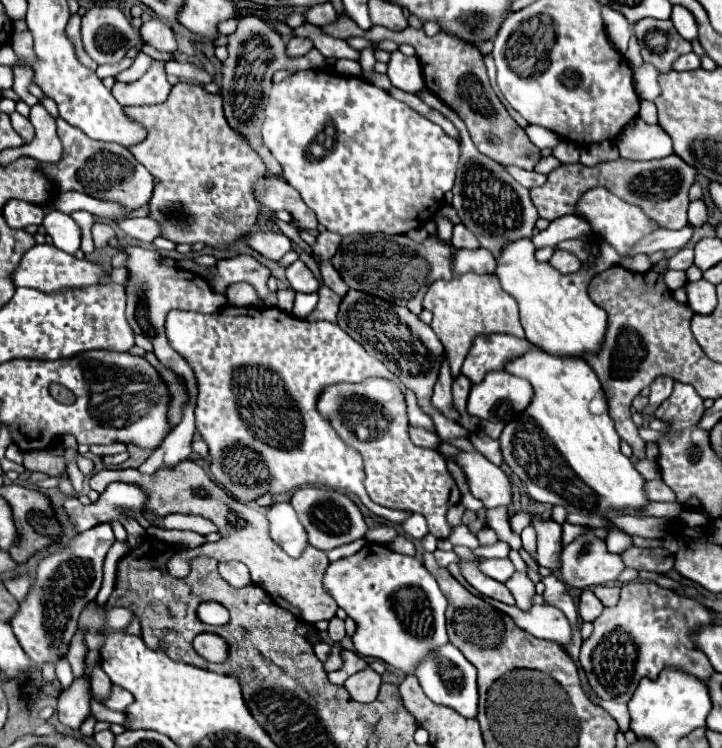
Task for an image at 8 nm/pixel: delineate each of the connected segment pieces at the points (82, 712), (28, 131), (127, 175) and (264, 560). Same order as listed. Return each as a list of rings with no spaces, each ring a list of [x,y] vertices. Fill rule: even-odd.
[[[79,678],[71,684],[69,690],[63,690],[59,696],[59,722],[79,730],[81,724],[89,718],[89,690],[87,678]]]
[[[13,112],[11,114],[11,122],[13,122],[13,128],[15,128],[15,132],[19,134],[19,136],[23,136],[27,142],[31,142],[33,140],[33,126],[31,126],[31,122],[27,120],[27,118],[23,118],[21,114],[17,114],[17,112]]]
[[[57,118],[57,134],[63,142],[63,158],[59,164],[41,164],[41,168],[45,170],[47,178],[55,184],[55,188],[59,188],[59,192],[75,190],[91,194],[93,198],[115,200],[127,206],[127,210],[135,210],[151,200],[155,178],[147,172],[145,166],[141,166],[135,160],[135,156],[129,150],[107,142],[95,142],[85,134],[79,134],[73,126],[63,122],[63,118]]]
[[[191,460],[181,462],[175,468],[161,468],[155,474],[141,474],[139,470],[128,468],[121,470],[104,469],[103,472],[97,472],[91,480],[89,486],[97,490],[99,494],[105,492],[105,488],[111,482],[127,482],[127,484],[137,484],[145,494],[147,502],[141,506],[141,510],[136,513],[129,512],[121,508],[125,513],[136,518],[139,524],[148,529],[154,526],[144,517],[144,511],[150,510],[157,516],[167,516],[167,514],[197,514],[205,516],[211,522],[215,522],[225,536],[223,540],[215,544],[205,544],[195,550],[179,550],[167,564],[167,570],[175,578],[185,578],[189,574],[189,560],[193,556],[211,556],[217,558],[219,562],[227,560],[237,560],[247,564],[251,570],[251,580],[267,590],[267,594],[275,600],[277,606],[293,612],[301,622],[319,622],[319,620],[331,620],[335,616],[335,602],[333,598],[323,590],[323,570],[327,570],[329,560],[323,550],[317,550],[313,546],[307,546],[299,558],[291,558],[283,554],[283,550],[275,548],[275,542],[271,542],[267,534],[267,518],[261,510],[249,506],[249,504],[239,504],[235,498],[231,498],[223,488],[219,488],[207,472]]]

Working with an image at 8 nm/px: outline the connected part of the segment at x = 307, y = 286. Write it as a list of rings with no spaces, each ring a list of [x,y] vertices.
[[[301,260],[293,262],[293,264],[285,270],[285,276],[287,276],[289,286],[291,286],[295,292],[311,294],[311,292],[317,292],[317,288],[319,288],[315,276],[311,274],[311,270],[309,270]]]

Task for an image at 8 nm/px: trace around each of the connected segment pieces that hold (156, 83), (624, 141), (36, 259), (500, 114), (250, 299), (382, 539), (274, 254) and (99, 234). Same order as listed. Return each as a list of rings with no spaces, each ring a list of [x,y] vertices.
[[[155,60],[139,80],[129,84],[117,82],[111,92],[123,106],[143,106],[143,104],[165,102],[171,92],[171,84],[167,82],[167,74],[165,74],[165,62]]]
[[[635,118],[623,136],[617,138],[617,148],[625,160],[655,160],[673,154],[669,134],[659,124],[651,126],[641,118]]]
[[[37,244],[29,252],[23,254],[19,266],[13,270],[11,280],[13,286],[27,286],[27,288],[37,288],[41,292],[57,292],[61,288],[83,288],[91,284],[99,284],[103,278],[101,266],[89,262],[89,260],[79,260],[73,254],[67,254],[51,244]]]
[[[345,14],[339,20],[325,24],[321,30],[333,38],[343,38],[343,40],[349,36],[365,36],[367,40],[373,40],[373,42],[381,42],[381,40],[389,38],[389,40],[395,40],[397,44],[411,44],[423,66],[425,88],[431,94],[435,94],[443,104],[447,104],[453,112],[457,112],[457,116],[465,122],[469,136],[481,154],[489,156],[495,162],[513,164],[523,170],[533,170],[533,166],[539,162],[539,158],[541,158],[539,148],[533,146],[531,140],[527,138],[525,130],[519,128],[511,120],[505,106],[497,100],[495,92],[491,90],[483,54],[479,52],[479,48],[475,44],[455,38],[447,32],[427,36],[423,30],[415,30],[415,28],[397,32],[397,30],[387,30],[383,26],[373,26],[371,30],[365,32],[365,30],[359,30],[359,26]]]
[[[239,282],[235,286],[229,286],[227,300],[233,306],[255,306],[255,308],[261,308],[261,300],[259,300],[257,292],[247,282]]]
[[[377,526],[377,528],[371,528],[371,530],[367,530],[367,536],[365,536],[365,540],[369,538],[369,542],[389,544],[389,542],[391,542],[395,536],[397,536],[395,528],[391,528],[391,526]]]
[[[249,232],[243,236],[243,240],[247,242],[247,246],[251,246],[255,252],[259,252],[261,256],[269,258],[269,260],[279,260],[283,254],[287,254],[291,250],[291,240],[283,234],[275,234],[275,232]]]
[[[95,222],[93,228],[91,228],[91,232],[93,232],[95,248],[103,248],[103,246],[107,246],[107,242],[115,236],[113,228],[111,228],[107,222]]]

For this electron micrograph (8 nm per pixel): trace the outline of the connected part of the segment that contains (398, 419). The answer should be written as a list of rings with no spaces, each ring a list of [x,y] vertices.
[[[369,378],[361,384],[335,384],[319,396],[319,414],[331,422],[335,432],[355,448],[365,462],[365,490],[373,502],[419,512],[429,522],[435,538],[449,538],[453,526],[447,522],[447,510],[461,500],[455,480],[447,470],[447,462],[437,450],[417,448],[407,434],[407,410],[401,390],[387,378]]]

